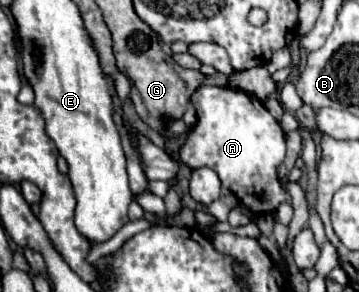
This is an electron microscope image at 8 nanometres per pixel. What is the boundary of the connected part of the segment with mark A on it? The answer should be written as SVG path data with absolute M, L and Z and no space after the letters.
M202 86L192 94L192 106L196 108L198 122L180 148L184 164L214 170L222 184L254 214L270 214L280 202L290 202L276 174L286 156L284 132L256 96L228 86Z

